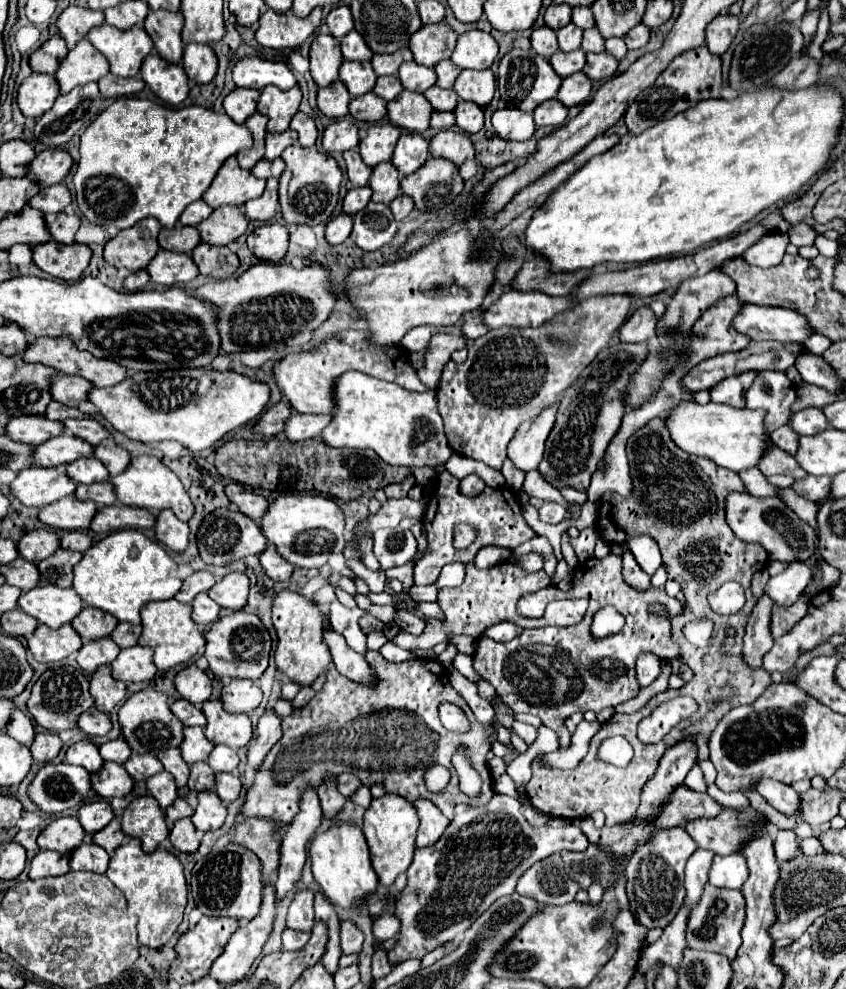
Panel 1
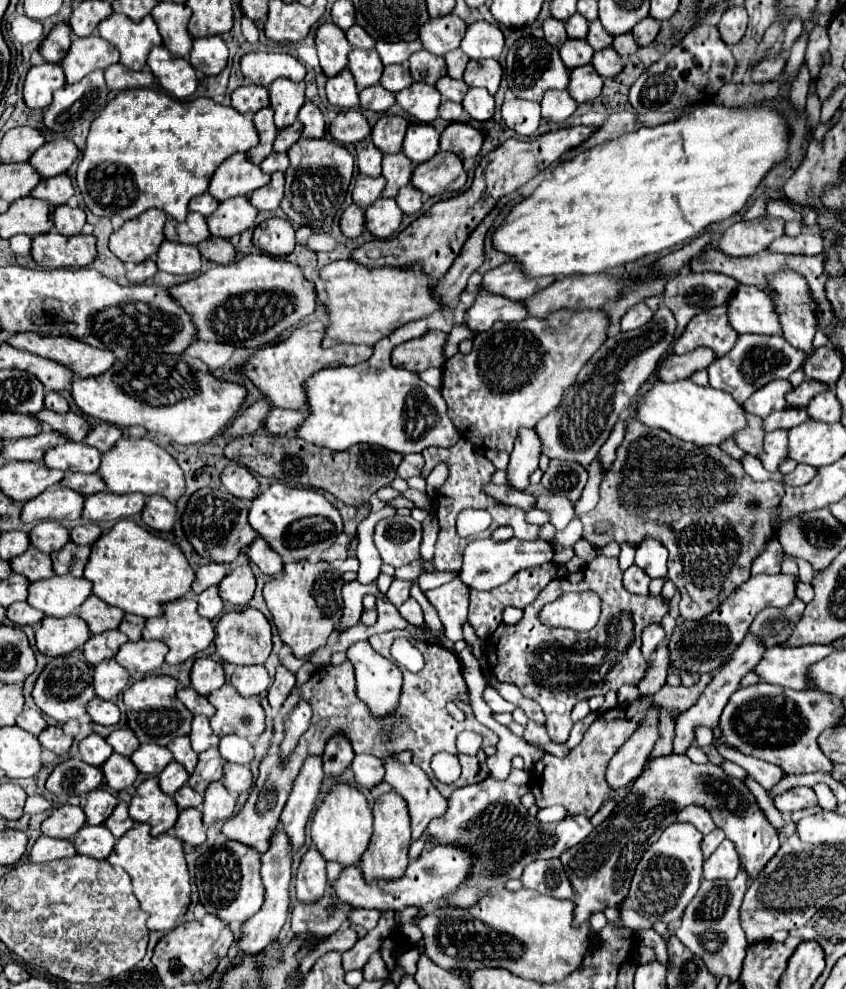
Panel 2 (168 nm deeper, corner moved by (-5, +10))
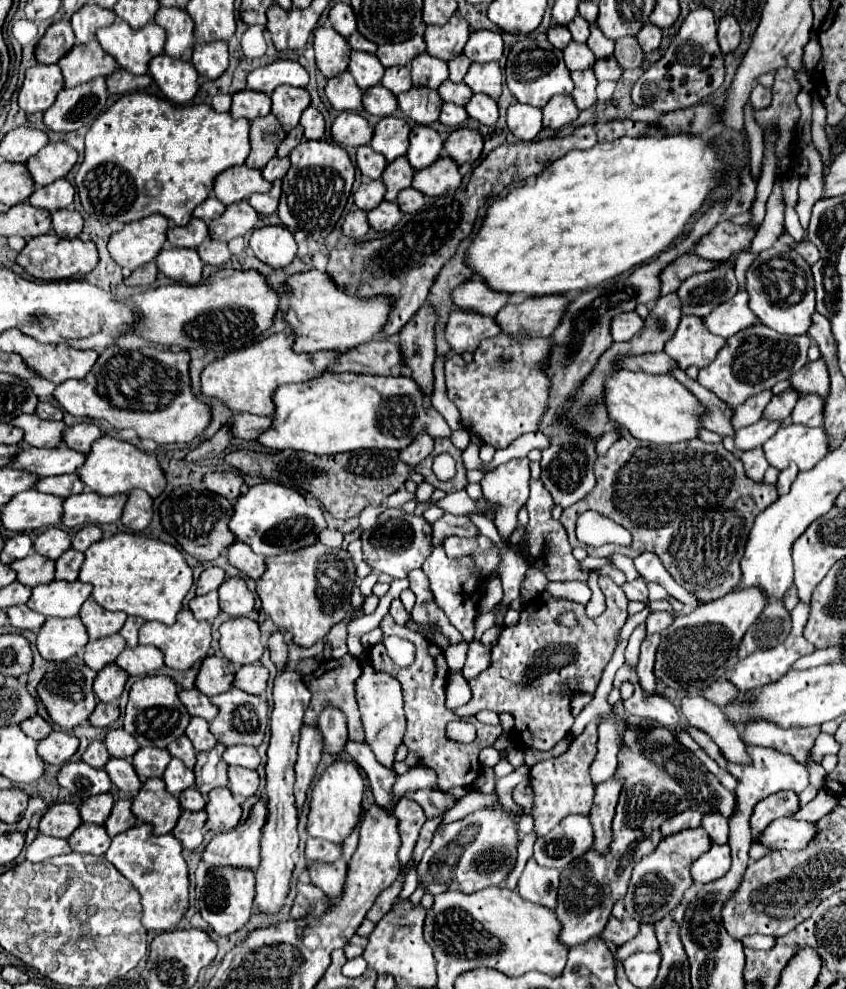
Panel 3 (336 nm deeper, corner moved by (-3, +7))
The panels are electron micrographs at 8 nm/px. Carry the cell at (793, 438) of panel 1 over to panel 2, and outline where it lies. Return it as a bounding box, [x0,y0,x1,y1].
[758,430,788,472]

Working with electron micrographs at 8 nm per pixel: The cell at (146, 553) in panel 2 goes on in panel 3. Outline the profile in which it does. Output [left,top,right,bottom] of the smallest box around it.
[80,533,192,625]

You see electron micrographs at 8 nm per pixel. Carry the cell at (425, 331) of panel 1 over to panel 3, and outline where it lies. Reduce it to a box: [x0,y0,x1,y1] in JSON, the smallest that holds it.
[258,373,450,455]

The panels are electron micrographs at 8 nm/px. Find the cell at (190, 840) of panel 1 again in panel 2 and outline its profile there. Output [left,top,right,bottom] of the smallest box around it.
[174,808,206,846]

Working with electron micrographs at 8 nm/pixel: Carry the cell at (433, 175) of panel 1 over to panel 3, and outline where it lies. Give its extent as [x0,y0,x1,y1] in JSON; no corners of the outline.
[412,155,462,195]

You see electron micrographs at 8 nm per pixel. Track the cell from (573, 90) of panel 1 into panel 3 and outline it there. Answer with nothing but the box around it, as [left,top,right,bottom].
[572,69,596,109]

